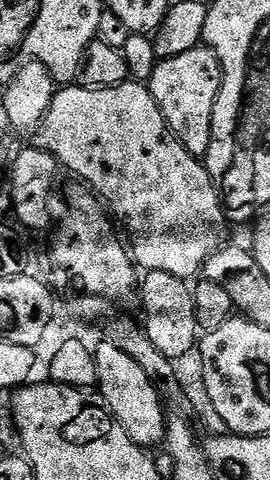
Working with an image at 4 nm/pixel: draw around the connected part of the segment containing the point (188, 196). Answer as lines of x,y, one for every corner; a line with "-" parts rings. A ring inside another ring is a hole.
129,81
127,83
120,83
116,87
80,86
81,85
64,85
57,90
55,97
52,99
50,109
46,113
46,117
42,120
38,130
35,132
35,146
48,154
52,154
65,172
66,170
73,171
78,178
85,179
85,181
80,181
87,184
87,186
103,200
107,210
111,212
117,220
120,218
121,221
124,222
125,229
133,235
132,243
130,239
130,254
134,260
135,266
139,268
141,272
147,273
150,271
157,271
158,273
174,273
174,277
178,277
179,279
185,281
195,280
197,276
203,272
204,262
216,251
220,250
222,244
225,242
224,223
226,224
226,208
220,198
220,192
217,191
215,183
212,182
212,178
208,175
207,166
205,166
197,156
191,155
187,149
176,140
176,134
168,128
168,123
162,117
158,105
154,101
152,92
148,90
143,82

